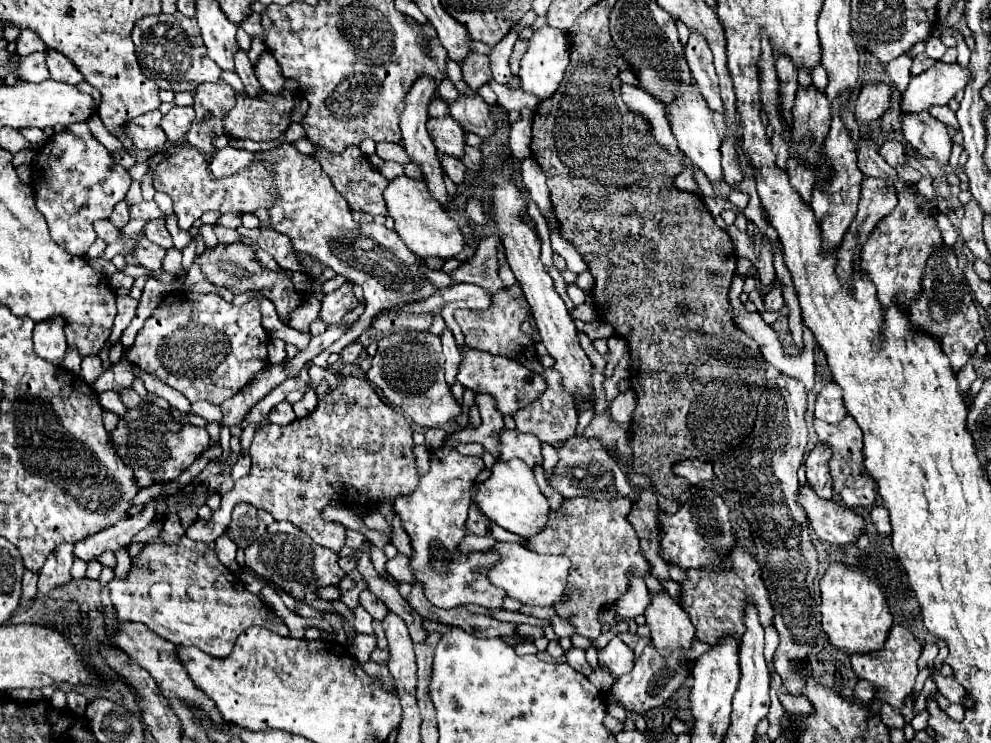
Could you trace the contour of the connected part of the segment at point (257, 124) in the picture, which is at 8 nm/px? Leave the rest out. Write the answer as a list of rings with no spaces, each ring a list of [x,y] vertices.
[[[283,88],[279,94],[269,94],[267,90],[259,90],[257,96],[235,94],[235,106],[223,116],[225,134],[231,138],[249,138],[249,140],[275,140],[289,126],[289,114],[293,110],[293,92]]]

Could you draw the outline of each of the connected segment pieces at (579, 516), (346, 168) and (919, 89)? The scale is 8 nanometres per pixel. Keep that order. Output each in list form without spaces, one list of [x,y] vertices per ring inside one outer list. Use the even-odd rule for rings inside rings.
[[[577,496],[577,498],[565,498],[561,502],[561,506],[557,510],[551,510],[547,516],[547,524],[541,530],[541,534],[537,532],[531,538],[523,538],[527,542],[527,546],[535,552],[541,554],[563,554],[571,560],[573,568],[569,570],[569,582],[567,582],[567,598],[559,604],[553,606],[553,610],[557,612],[559,618],[571,622],[571,626],[575,628],[577,634],[587,636],[587,638],[597,638],[597,616],[599,610],[605,604],[615,604],[629,588],[631,576],[647,576],[651,574],[651,564],[649,560],[643,556],[641,546],[639,546],[639,538],[633,530],[633,526],[627,522],[627,514],[629,514],[629,500],[627,498],[613,498],[613,500],[595,500],[595,498],[587,498],[587,496]]]
[[[315,146],[313,158],[321,164],[323,172],[331,178],[333,186],[343,194],[343,198],[349,202],[349,206],[353,210],[361,210],[361,212],[367,212],[367,214],[373,214],[373,216],[377,216],[377,214],[387,216],[385,202],[383,202],[381,194],[383,194],[385,184],[389,180],[385,176],[381,176],[381,172],[377,172],[373,168],[373,164],[369,162],[367,156],[363,156],[363,152],[359,150],[359,146],[349,146],[341,154],[331,152],[327,148],[321,148],[321,146]]]
[[[937,60],[927,72],[911,78],[901,100],[901,108],[905,112],[921,112],[931,104],[947,104],[959,90],[965,88],[969,76],[969,66],[963,68],[959,62],[947,64]]]

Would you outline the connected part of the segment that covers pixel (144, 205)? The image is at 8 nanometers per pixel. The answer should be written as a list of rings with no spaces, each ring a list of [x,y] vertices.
[[[141,202],[129,208],[129,218],[131,220],[155,220],[155,218],[163,218],[163,212],[159,210],[159,206],[155,202]]]

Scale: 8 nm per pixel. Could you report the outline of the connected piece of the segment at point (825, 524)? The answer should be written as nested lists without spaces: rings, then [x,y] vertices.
[[[809,482],[799,488],[797,504],[805,510],[809,526],[815,530],[817,538],[829,544],[841,546],[855,542],[865,528],[865,522],[859,514],[839,506],[833,500],[819,498]]]

